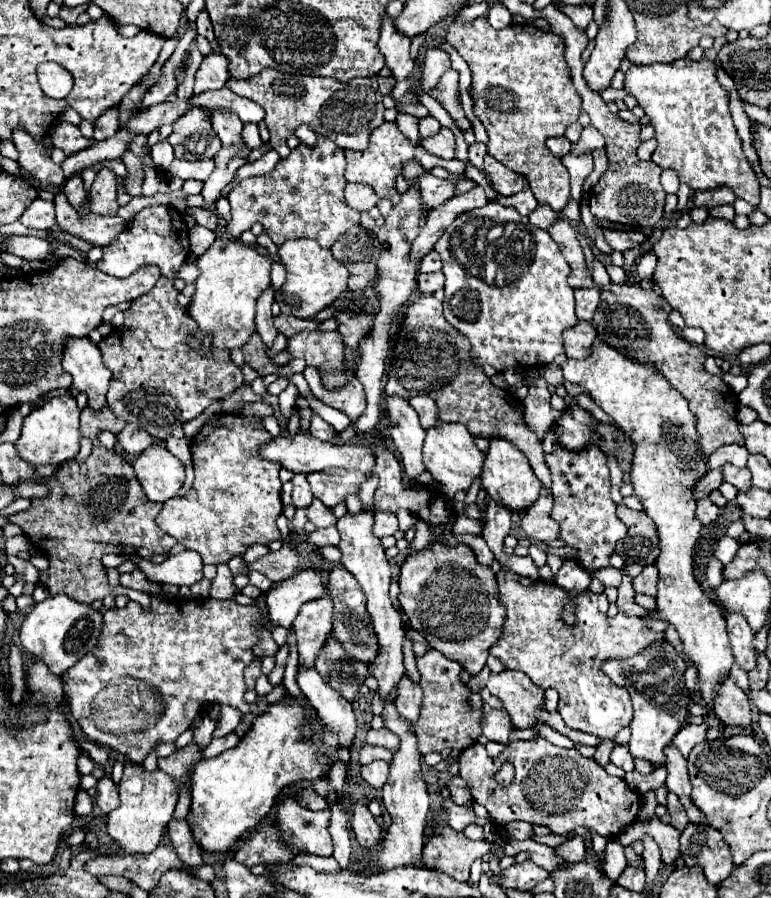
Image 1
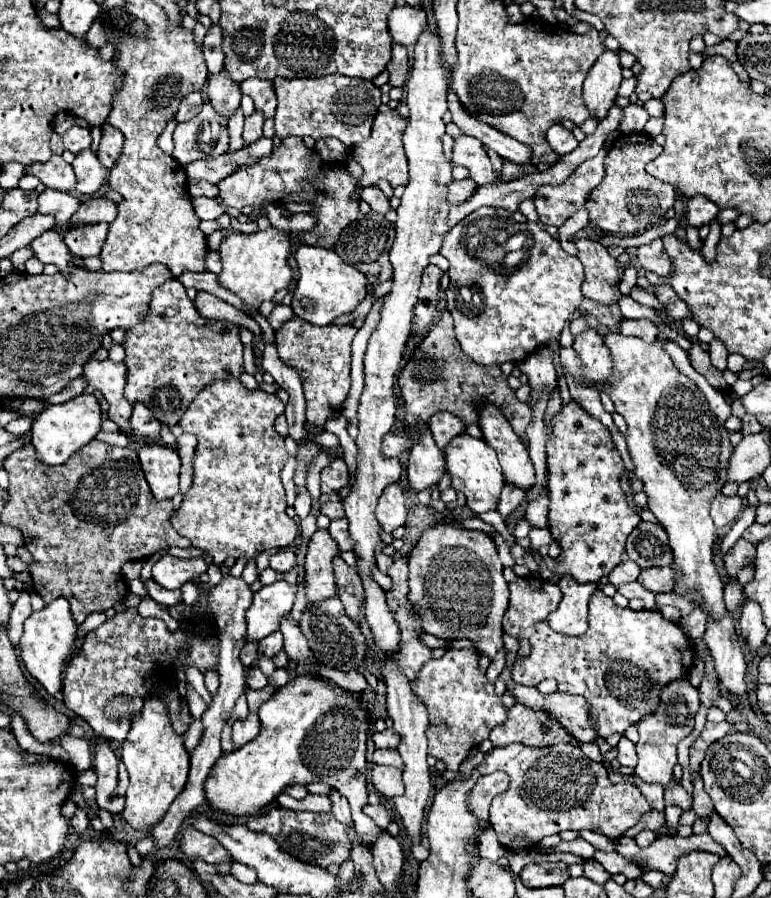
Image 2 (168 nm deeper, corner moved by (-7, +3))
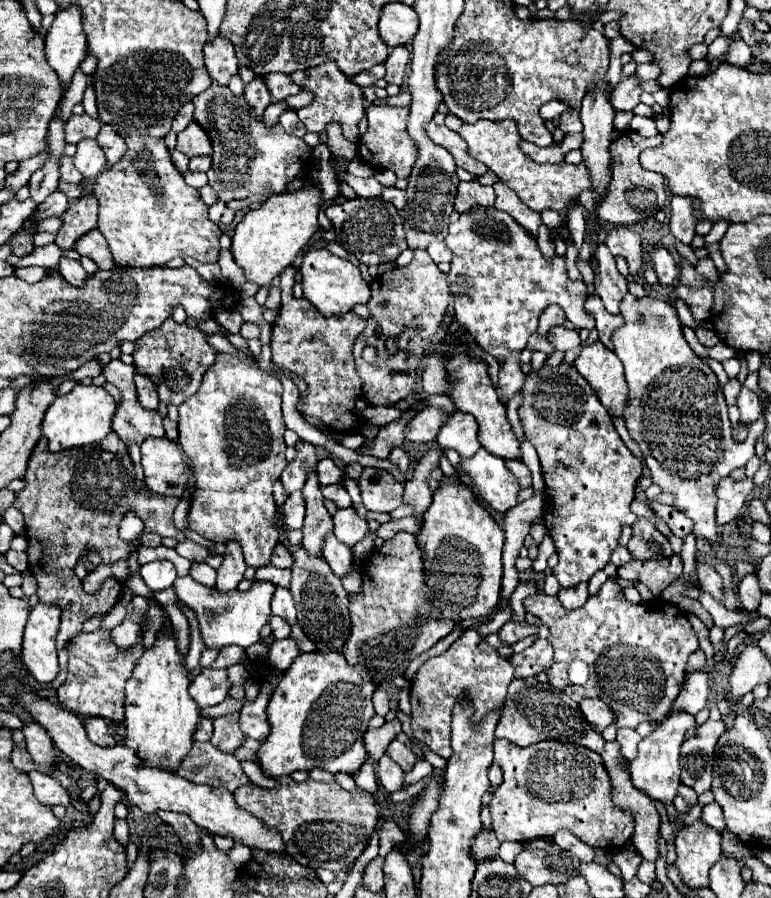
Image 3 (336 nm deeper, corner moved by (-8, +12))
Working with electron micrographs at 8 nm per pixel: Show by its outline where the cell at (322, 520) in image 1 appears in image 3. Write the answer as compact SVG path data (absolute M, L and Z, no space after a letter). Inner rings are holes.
M342 484L322 486L322 494L324 494L324 498L334 500L334 504L336 504L338 508L348 508L348 506L352 506L350 496L348 496L348 492L346 492L346 488L344 488Z

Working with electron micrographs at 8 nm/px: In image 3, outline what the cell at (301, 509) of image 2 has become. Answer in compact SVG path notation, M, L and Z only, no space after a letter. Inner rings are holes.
M292 492L280 510L282 510L282 518L284 518L284 528L288 528L288 530L302 528L302 522L304 522L304 496L302 496L302 492Z

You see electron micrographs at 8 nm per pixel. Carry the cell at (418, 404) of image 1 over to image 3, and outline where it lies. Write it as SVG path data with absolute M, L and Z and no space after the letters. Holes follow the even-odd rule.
M454 412L448 416L444 426L438 432L436 442L446 450L452 448L456 450L462 458L474 456L476 450L480 448L478 442L478 424L472 414L466 412Z

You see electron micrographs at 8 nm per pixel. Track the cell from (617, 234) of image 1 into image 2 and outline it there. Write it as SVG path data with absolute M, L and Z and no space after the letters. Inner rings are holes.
M661 239L649 243L649 245L643 245L643 247L637 247L637 259L639 259L639 265L645 269L645 271L653 271L657 273L659 277L667 277L669 271L671 271L671 259L667 257L665 249L663 249L663 243Z

